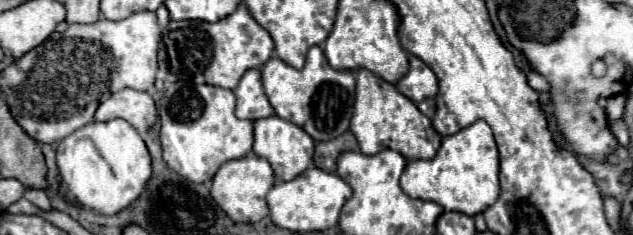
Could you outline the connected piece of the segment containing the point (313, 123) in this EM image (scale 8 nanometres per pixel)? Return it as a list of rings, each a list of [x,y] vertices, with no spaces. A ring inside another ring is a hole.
[[[311,47],[305,67],[301,71],[293,69],[279,57],[269,59],[261,67],[263,89],[269,97],[271,107],[281,119],[299,123],[315,141],[329,141],[343,135],[349,129],[353,103],[355,103],[355,73],[333,69],[321,47]]]

